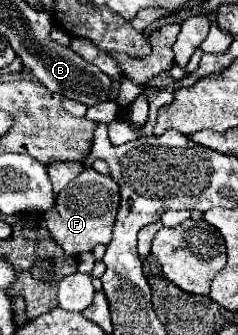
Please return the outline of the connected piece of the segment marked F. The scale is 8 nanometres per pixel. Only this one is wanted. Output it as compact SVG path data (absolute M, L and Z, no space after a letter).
M84 169L56 195L56 205L44 213L44 219L52 239L64 249L64 253L68 257L78 257L82 253L90 253L98 243L110 243L118 205L120 193L112 177L100 175L94 169Z

